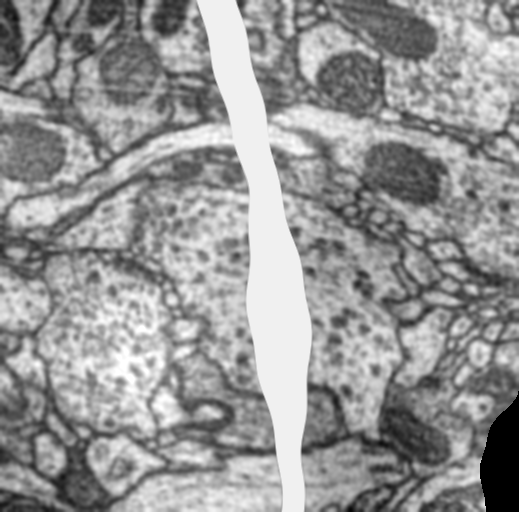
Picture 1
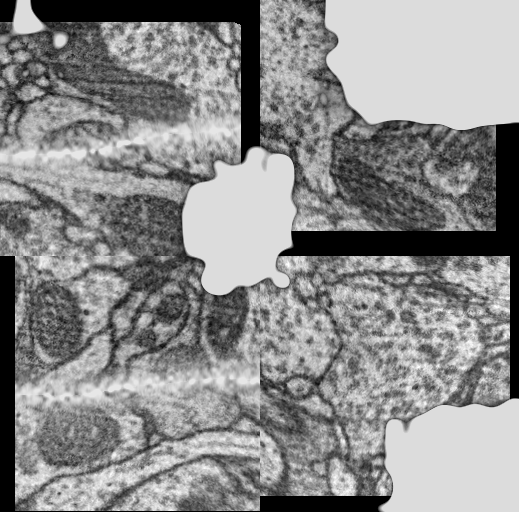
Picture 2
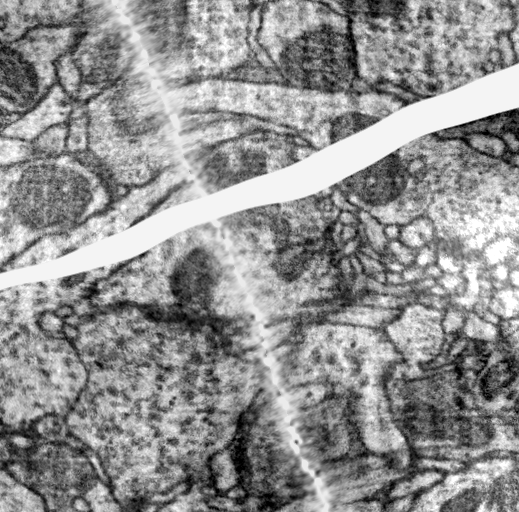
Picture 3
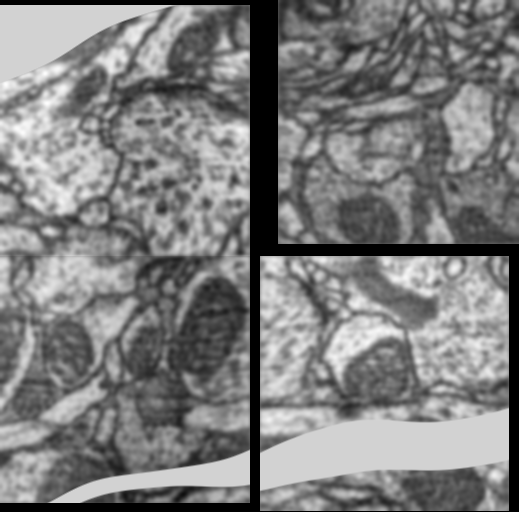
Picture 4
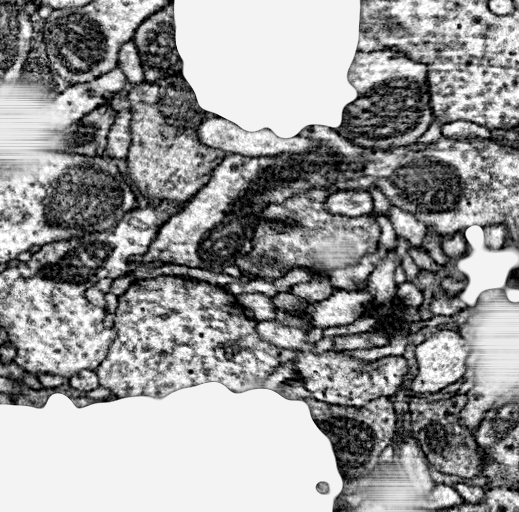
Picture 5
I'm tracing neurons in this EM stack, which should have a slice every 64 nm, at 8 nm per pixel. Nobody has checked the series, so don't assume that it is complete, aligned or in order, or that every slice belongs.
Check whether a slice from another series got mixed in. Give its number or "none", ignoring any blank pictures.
none

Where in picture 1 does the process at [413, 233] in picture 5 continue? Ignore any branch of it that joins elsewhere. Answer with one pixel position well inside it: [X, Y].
[422, 269]

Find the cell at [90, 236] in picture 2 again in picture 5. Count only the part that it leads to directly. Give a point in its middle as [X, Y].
[352, 204]

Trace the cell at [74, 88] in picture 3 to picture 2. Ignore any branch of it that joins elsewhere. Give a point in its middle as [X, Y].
[123, 317]

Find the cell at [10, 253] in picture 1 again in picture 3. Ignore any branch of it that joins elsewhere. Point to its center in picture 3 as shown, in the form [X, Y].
[51, 323]

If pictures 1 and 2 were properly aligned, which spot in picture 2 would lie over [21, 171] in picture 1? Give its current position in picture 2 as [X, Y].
[65, 449]

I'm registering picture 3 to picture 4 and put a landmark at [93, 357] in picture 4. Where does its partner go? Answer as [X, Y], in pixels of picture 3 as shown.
[42, 79]

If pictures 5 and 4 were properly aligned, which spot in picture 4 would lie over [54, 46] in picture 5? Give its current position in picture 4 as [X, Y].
[55, 355]

